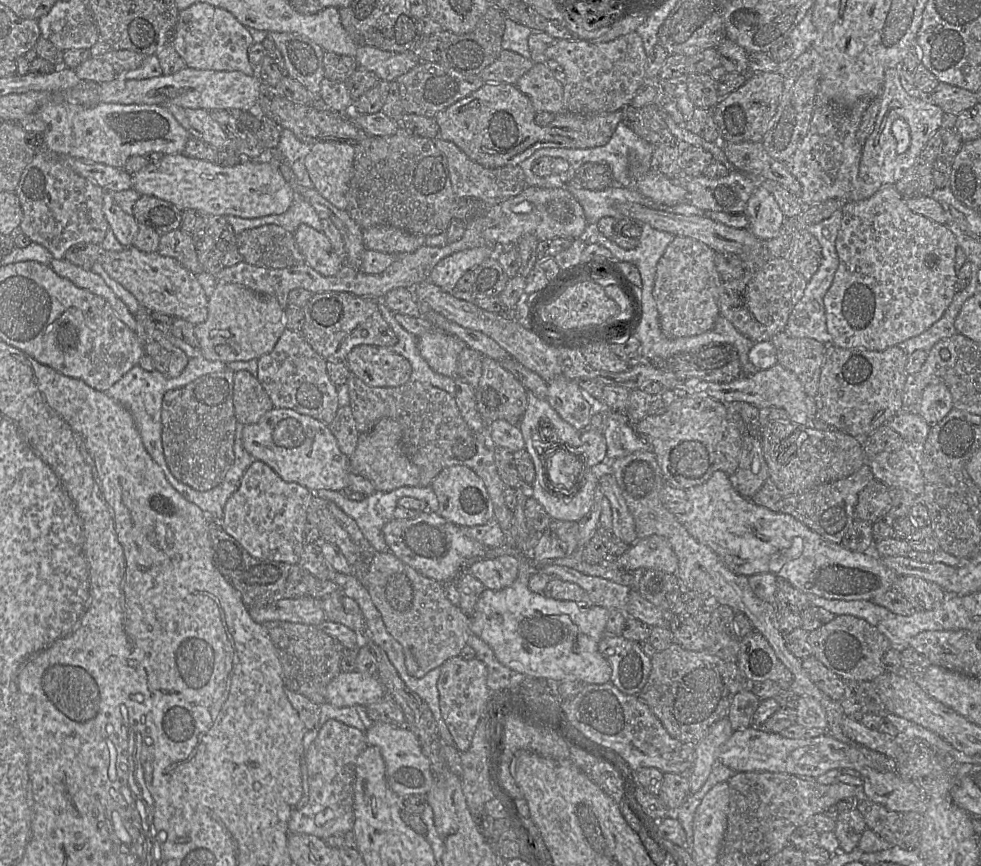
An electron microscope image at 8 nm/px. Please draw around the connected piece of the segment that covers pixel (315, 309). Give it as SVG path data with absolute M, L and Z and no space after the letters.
M348 292L315 293L303 306L302 335L326 362L344 362L350 351L359 345L392 347L397 337L382 317L379 300L382 302L382 299L358 297Z

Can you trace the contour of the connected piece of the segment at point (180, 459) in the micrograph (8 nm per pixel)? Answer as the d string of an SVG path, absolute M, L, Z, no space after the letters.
M226 367L220 372L203 375L184 387L169 390L162 399L162 447L168 468L177 480L199 491L220 484L234 461L237 424L233 406L234 374Z

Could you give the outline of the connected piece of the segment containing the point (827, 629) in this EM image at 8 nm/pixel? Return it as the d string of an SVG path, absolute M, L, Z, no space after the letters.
M852 615L836 616L829 623L809 632L812 655L845 681L872 681L886 672L884 654L891 648L889 639L866 620Z

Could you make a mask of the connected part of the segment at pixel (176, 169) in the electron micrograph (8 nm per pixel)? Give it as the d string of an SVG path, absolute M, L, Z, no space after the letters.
M182 153L164 155L157 163L149 163L140 171L132 174L132 188L141 195L151 195L168 201L181 211L194 209L207 215L237 216L241 218L260 218L285 213L294 200L294 191L281 175L278 154L262 159L243 159L234 166L221 166L206 160L190 158Z

